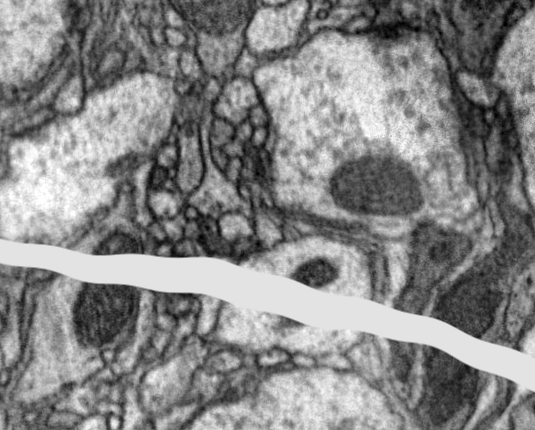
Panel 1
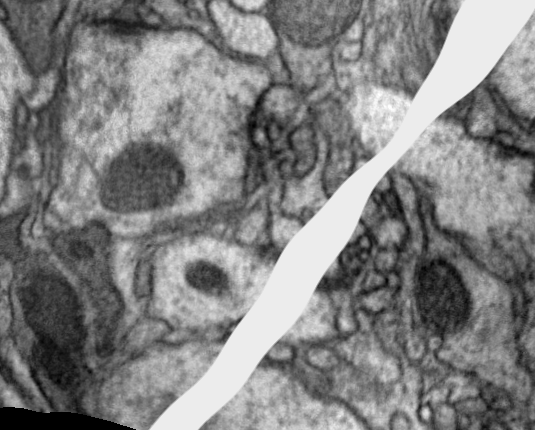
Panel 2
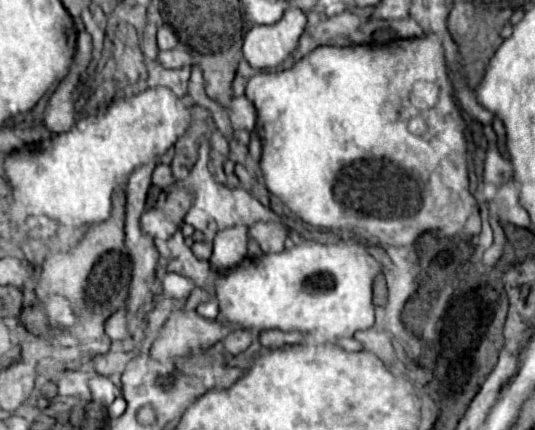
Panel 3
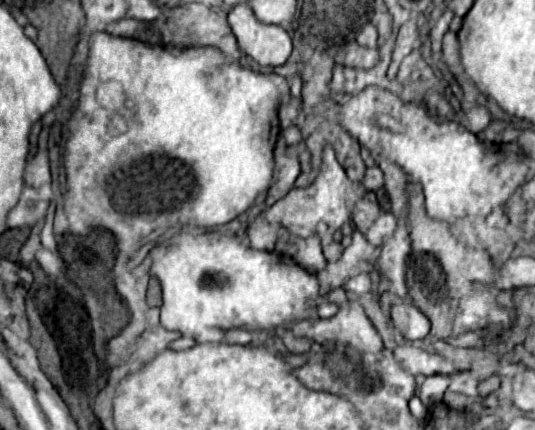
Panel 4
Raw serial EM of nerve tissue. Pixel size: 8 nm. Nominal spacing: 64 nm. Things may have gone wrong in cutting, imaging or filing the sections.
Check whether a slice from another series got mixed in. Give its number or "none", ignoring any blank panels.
none

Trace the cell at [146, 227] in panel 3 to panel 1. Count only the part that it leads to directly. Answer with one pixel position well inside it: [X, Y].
[163, 204]

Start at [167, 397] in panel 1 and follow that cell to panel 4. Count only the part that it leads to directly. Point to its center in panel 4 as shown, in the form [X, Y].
[350, 324]

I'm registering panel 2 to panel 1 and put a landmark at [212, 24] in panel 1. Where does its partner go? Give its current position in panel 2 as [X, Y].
[314, 37]

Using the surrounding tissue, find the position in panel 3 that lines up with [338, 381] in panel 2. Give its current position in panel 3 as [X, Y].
[215, 367]

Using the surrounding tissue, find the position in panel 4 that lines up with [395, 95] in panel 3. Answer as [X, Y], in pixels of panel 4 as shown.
[139, 95]

